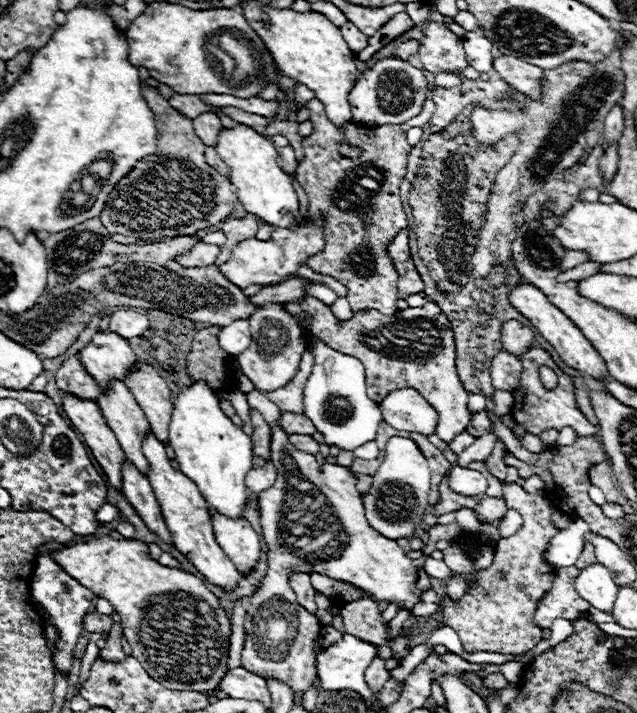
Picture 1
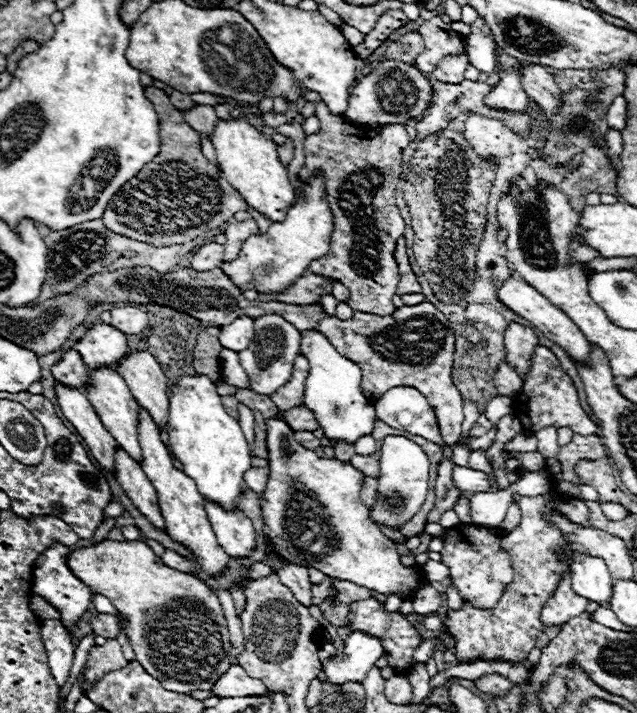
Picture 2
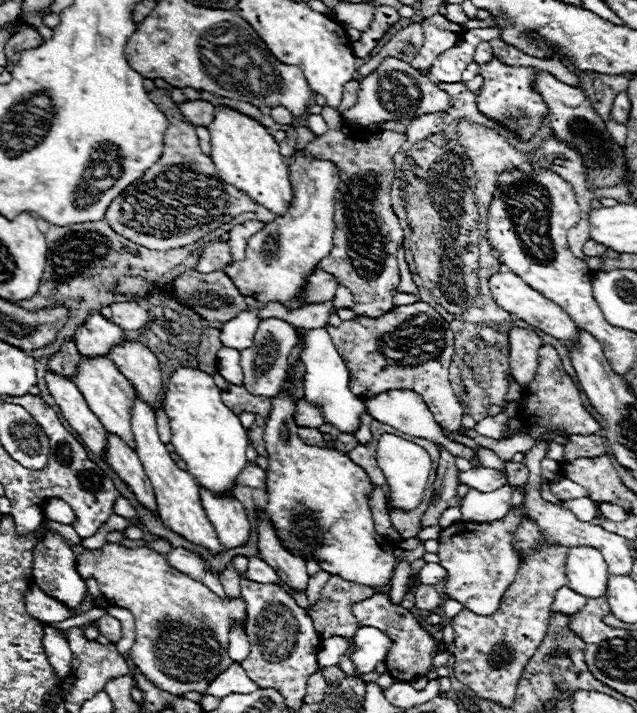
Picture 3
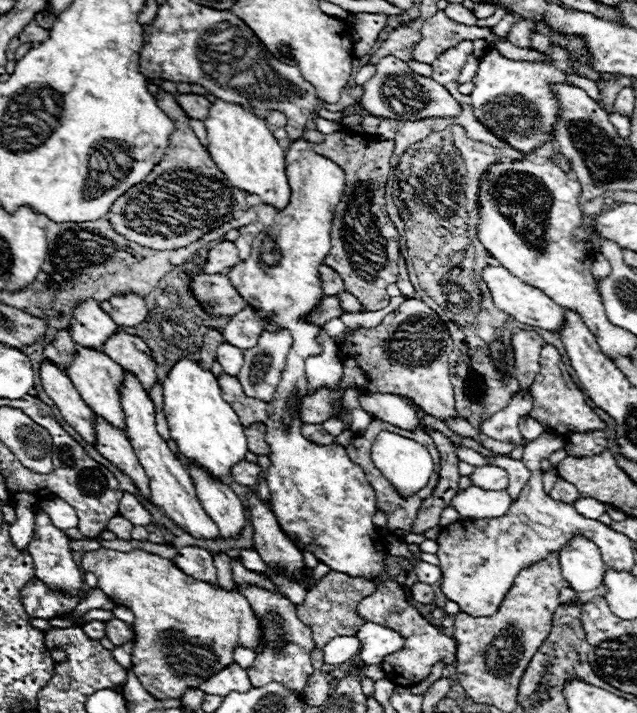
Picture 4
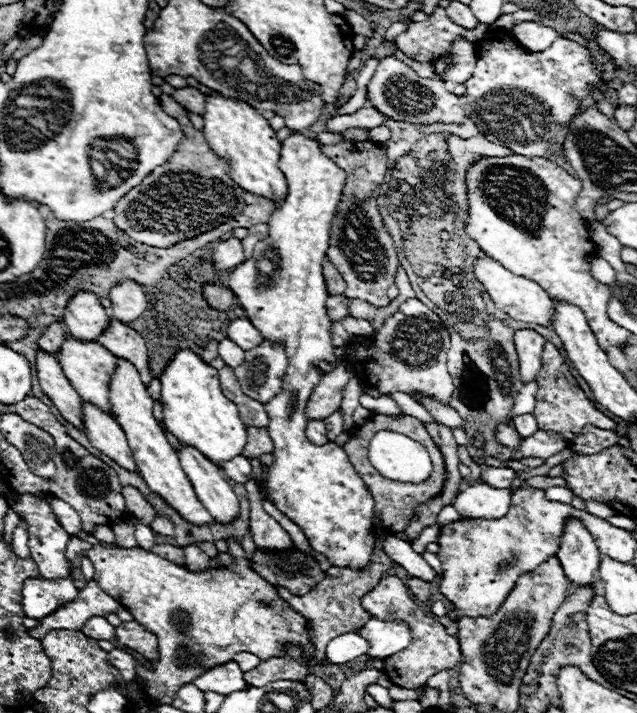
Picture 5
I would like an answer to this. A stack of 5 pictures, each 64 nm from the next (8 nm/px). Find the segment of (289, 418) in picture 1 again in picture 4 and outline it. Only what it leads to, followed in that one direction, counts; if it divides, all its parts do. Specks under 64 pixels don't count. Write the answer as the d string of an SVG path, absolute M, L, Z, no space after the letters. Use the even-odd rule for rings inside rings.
M320 390L320 394L304 396L300 402L300 420L304 424L322 424L332 414L332 394Z

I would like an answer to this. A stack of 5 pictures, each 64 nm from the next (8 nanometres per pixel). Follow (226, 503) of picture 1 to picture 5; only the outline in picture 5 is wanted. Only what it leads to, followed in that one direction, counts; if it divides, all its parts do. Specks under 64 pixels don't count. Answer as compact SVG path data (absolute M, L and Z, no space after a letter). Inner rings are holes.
M178 350L162 378L162 408L164 424L180 444L200 450L210 462L222 468L234 456L242 456L246 446L246 426L242 424L236 404L230 402L220 388L218 370L208 366L190 350Z

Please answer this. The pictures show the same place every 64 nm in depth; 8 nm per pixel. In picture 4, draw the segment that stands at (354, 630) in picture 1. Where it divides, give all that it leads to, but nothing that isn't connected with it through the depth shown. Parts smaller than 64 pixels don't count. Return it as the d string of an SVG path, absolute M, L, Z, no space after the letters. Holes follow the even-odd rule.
M394 580L380 582L378 590L374 590L374 594L370 594L370 598L364 598L358 604L358 614L366 622L386 626L390 630L400 632L400 636L404 636L404 648L398 650L398 652L388 654L388 658L384 658L384 664L382 664L382 668L386 672L386 678L390 678L398 686L414 686L414 684L422 682L430 674L434 662L438 662L438 660L442 660L444 664L452 664L456 660L456 642L454 642L454 638L442 634L436 626L426 622L406 602L404 588L398 586Z

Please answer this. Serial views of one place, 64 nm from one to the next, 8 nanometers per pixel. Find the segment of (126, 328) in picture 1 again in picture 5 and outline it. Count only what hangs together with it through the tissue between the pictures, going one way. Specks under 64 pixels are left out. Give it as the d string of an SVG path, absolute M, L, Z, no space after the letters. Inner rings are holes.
M124 282L120 286L116 286L110 292L110 302L112 306L112 318L128 324L138 320L144 312L146 312L146 294L142 290L142 286L138 286L136 282Z

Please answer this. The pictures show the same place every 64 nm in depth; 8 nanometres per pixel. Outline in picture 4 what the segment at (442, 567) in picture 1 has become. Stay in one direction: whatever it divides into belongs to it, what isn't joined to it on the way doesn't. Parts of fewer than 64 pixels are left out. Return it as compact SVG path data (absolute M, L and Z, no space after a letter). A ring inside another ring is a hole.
M416 560L414 568L416 568L416 574L418 574L420 582L426 582L426 584L436 584L436 582L442 578L442 570L440 570L438 566L428 564L428 562Z

